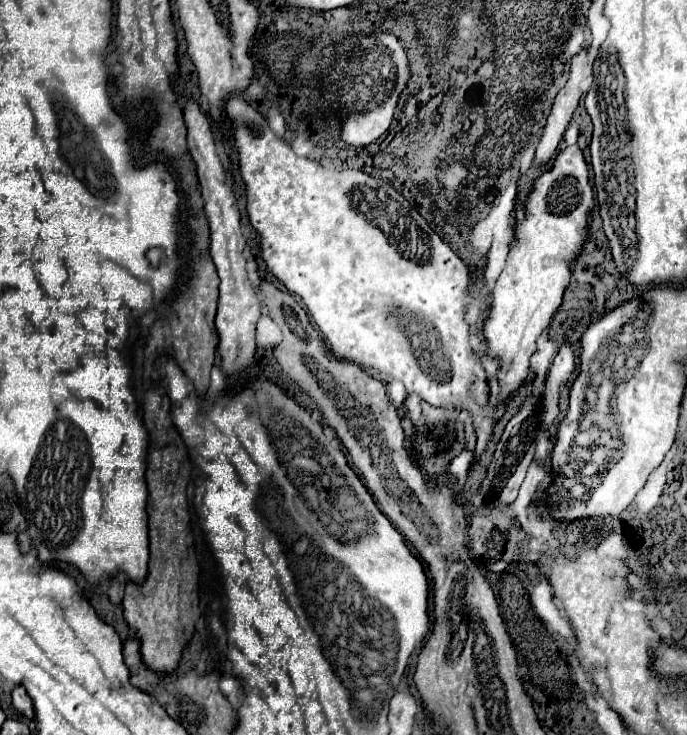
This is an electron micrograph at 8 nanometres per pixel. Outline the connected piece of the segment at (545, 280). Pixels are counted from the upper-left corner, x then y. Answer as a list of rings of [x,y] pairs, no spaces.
[[[571,145],[559,151],[559,155],[553,159],[551,169],[541,173],[533,181],[531,193],[527,195],[527,201],[523,203],[523,219],[519,219],[515,227],[517,233],[515,233],[515,241],[511,243],[507,263],[493,289],[491,315],[485,321],[489,357],[497,357],[501,361],[501,369],[497,373],[497,381],[501,387],[499,399],[505,399],[509,393],[513,393],[527,377],[529,359],[537,349],[535,341],[543,333],[543,329],[551,323],[551,317],[559,309],[563,301],[563,293],[571,283],[571,261],[575,261],[581,255],[583,245],[589,239],[587,225],[589,225],[593,205],[595,205],[595,199],[593,199],[593,189],[589,185],[589,169],[579,145]]]

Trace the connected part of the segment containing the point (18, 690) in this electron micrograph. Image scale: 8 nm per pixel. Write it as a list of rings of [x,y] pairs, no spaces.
[[[13,687],[13,691],[11,691],[11,697],[13,697],[13,707],[21,713],[21,715],[25,715],[25,717],[33,717],[33,703],[31,703],[31,699],[29,699],[29,695],[27,695],[27,691],[25,691],[25,687]]]

